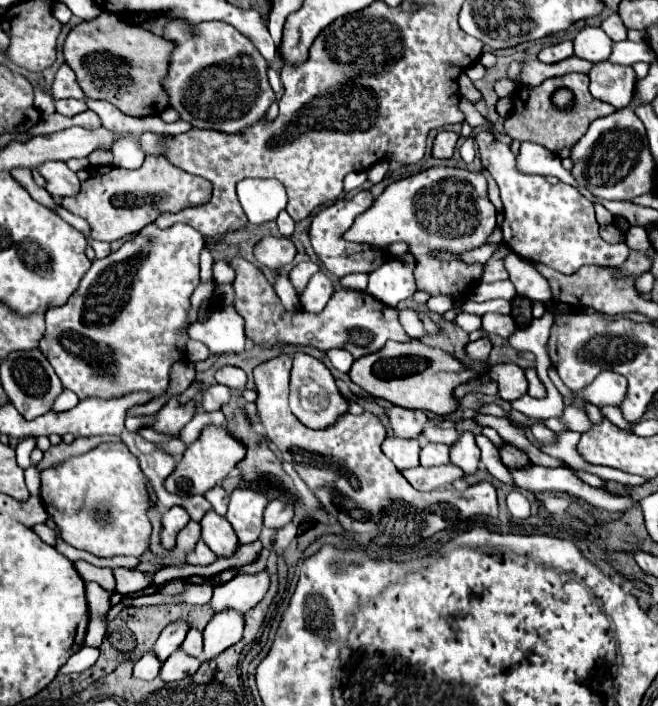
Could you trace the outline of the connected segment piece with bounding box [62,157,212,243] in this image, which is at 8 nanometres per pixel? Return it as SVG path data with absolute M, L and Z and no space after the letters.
M146 157L144 165L134 171L114 165L86 167L77 172L77 177L81 184L80 193L76 197L64 197L62 207L88 221L92 239L108 243L138 233L148 221L156 221L164 211L176 213L184 207L208 203L212 195L212 183L208 179L174 167L166 157Z

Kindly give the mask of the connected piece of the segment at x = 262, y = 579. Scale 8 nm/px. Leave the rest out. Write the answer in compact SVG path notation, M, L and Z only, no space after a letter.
M266 571L256 575L238 573L234 579L214 589L212 599L208 601L208 607L214 613L220 613L220 609L236 609L238 613L246 613L266 595L268 585L270 585L270 579Z

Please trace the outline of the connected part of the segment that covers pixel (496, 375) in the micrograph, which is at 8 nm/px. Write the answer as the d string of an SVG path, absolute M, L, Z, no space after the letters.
M502 363L502 365L492 365L490 367L492 379L498 383L498 395L506 401L518 399L526 393L528 381L526 375L522 379L522 369L512 363Z

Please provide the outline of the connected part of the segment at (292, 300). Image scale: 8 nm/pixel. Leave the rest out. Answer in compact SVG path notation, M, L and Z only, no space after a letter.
M280 273L280 275L276 277L276 285L274 285L274 289L276 289L276 293L278 293L282 305L286 307L286 311L296 313L296 311L300 309L300 299L298 299L298 295L296 295L292 283L288 281L288 275Z

